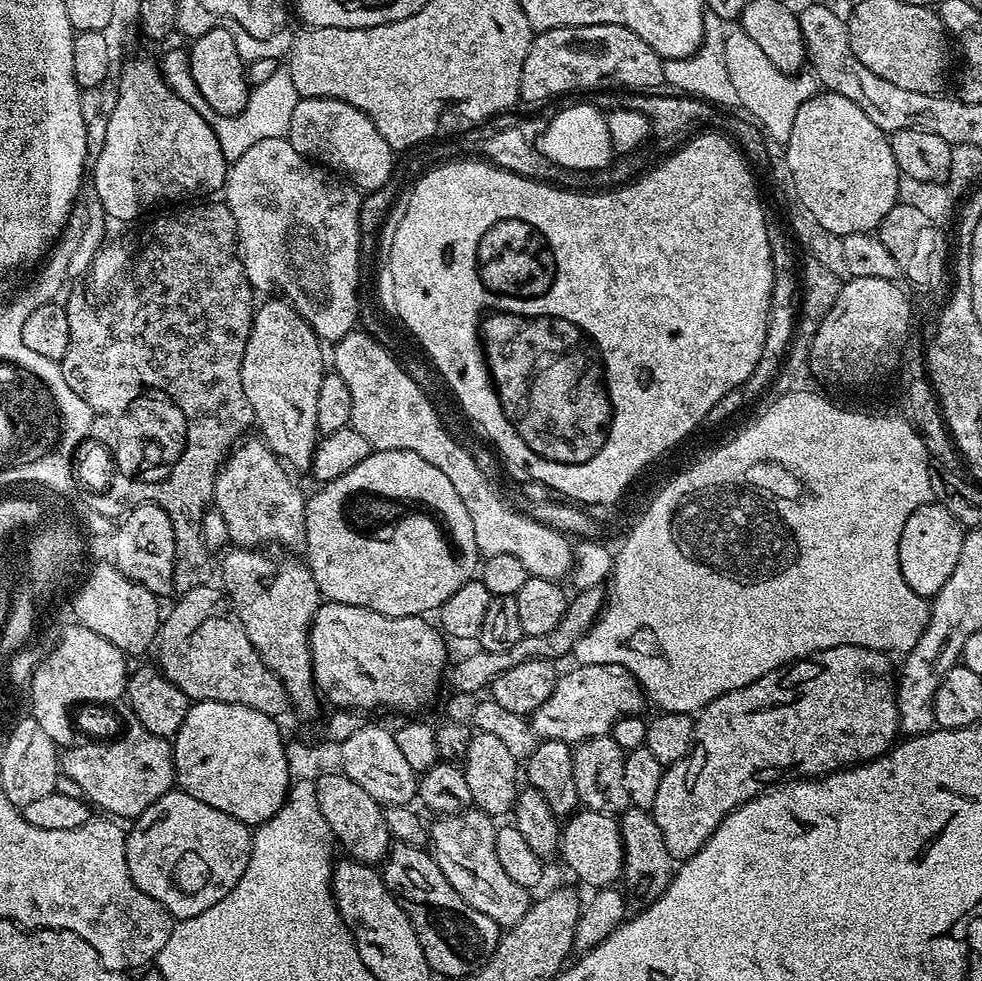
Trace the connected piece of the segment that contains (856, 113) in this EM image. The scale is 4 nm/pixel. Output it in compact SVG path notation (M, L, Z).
M827 90L802 102L794 118L794 127L790 130L790 142L785 150L786 162L789 163L790 188L796 191L798 204L810 210L818 223L826 226L830 234L838 234L841 238L859 232L872 232L879 229L882 218L890 214L890 210L898 202L896 196L900 192L902 173L894 162L892 141L850 98L842 98L842 94L834 94Z

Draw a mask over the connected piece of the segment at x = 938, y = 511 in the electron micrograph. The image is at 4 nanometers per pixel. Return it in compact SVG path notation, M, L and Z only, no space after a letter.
M924 504L910 518L906 518L906 526L902 526L902 538L898 546L898 558L902 576L919 596L931 598L942 586L946 586L946 578L954 574L954 566L958 566L958 554L962 554L962 542L965 529L941 504Z

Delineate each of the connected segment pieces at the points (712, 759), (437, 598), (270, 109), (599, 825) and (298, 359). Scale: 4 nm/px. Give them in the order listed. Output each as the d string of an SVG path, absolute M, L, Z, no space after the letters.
M843 644L827 648L811 656L805 656L802 660L794 660L782 668L774 669L770 674L742 686L738 690L730 690L714 702L710 702L695 717L696 738L687 756L676 764L667 765L664 769L664 777L658 786L658 795L654 797L654 806L650 809L654 822L658 822L658 830L662 830L662 839L666 842L666 850L670 850L673 861L683 862L688 860L718 830L718 826L736 808L742 807L747 800L761 795L769 786L775 785L792 768L792 776L796 778L815 778L817 776L829 776L831 772L840 772L843 768L854 768L857 764L866 764L869 760L876 760L893 747L898 740L900 729L900 715L896 705L896 686L898 683L894 664L890 661L889 653L879 652L873 648L863 648L857 644Z
M386 450L385 452L372 451L354 470L346 470L342 478L334 478L329 484L320 484L313 496L307 497L304 509L306 510L306 542L304 548L306 563L312 572L314 582L318 582L318 590L325 601L333 604L349 604L359 608L369 608L383 616L390 618L406 618L407 616L427 617L428 612L435 613L461 586L466 586L468 580L477 575L478 565L481 563L482 554L474 542L474 522L470 522L470 514L466 510L466 502L458 498L458 490L438 466L430 466L426 458L406 450Z
M276 67L267 82L257 84L249 91L248 101L242 111L233 116L215 117L216 137L224 159L231 162L242 158L242 154L246 154L246 150L250 150L254 142L262 142L265 138L287 137L294 106L298 105L300 100L301 96L298 90L294 90L294 82L287 67Z
M580 810L567 817L560 833L560 847L558 856L564 859L564 864L581 880L584 884L589 884L592 890L608 890L613 887L612 884L621 879L624 871L624 847L620 841L619 823L606 812L593 812L589 810Z
M277 298L268 300L264 305L255 309L252 318L250 338L246 342L246 350L242 358L242 390L252 407L252 419L255 427L260 427L259 435L262 437L268 449L275 456L280 457L289 469L297 473L307 473L312 467L312 459L316 453L318 433L316 422L318 416L318 390L322 390L322 378L326 375L326 364L320 359L325 359L322 341L314 334L314 330L298 314L298 310L292 307L287 300Z

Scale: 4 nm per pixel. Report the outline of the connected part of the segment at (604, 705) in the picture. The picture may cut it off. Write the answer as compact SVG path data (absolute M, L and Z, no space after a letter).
M582 664L572 666L572 669L565 676L563 673L557 679L554 694L550 694L550 698L546 698L546 702L542 702L542 706L538 706L538 710L532 712L530 723L541 741L561 740L566 744L576 746L580 741L592 739L595 736L609 735L616 721L624 719L625 716L639 717L644 704L646 705L644 689L634 678L634 674L630 670L626 670L626 666L618 666L617 664Z

